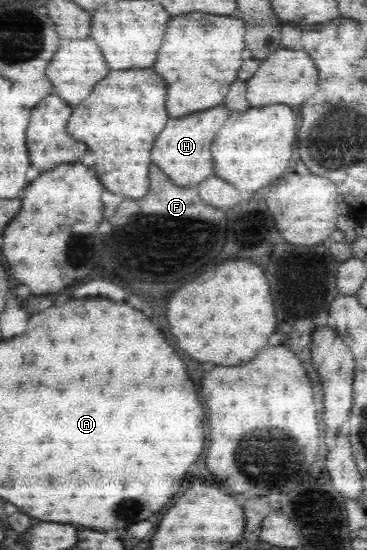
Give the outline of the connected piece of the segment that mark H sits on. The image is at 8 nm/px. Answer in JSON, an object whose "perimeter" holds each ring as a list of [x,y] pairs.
{"perimeter":[[[219,105],[202,111],[191,113],[183,118],[169,120],[165,130],[159,134],[151,158],[153,164],[157,164],[177,186],[189,187],[189,184],[199,184],[207,176],[213,174],[213,162],[211,162],[211,142],[229,118],[229,109],[226,106]]]}

